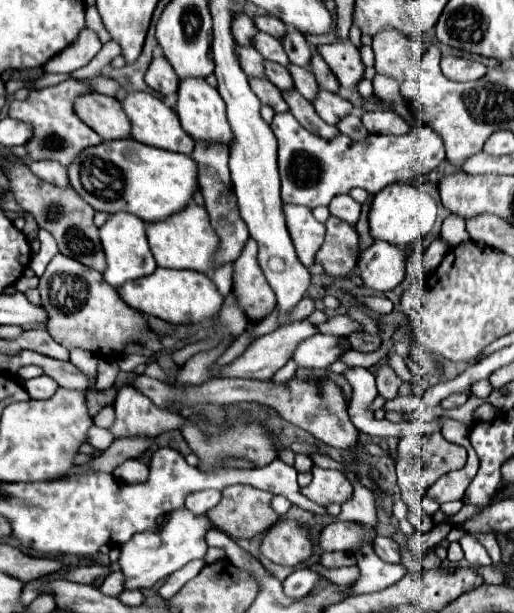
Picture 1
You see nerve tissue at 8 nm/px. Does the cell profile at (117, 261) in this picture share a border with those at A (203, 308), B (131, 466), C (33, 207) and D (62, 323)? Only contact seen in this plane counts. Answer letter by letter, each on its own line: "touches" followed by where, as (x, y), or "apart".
A: touches (137, 278)
B: apart
C: touches (103, 250)
D: touches (107, 282)

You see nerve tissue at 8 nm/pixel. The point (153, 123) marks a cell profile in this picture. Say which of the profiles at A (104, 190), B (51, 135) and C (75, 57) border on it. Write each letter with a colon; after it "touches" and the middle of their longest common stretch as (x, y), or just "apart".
A: touches (159, 147)
B: apart
C: apart

